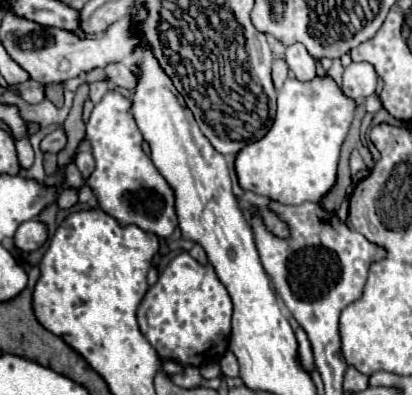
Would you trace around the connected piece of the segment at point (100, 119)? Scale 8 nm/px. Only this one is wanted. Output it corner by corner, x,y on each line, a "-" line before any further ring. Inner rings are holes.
108,91
100,103
96,103
92,115
90,115
90,121
86,123
86,137
90,139
92,143
92,151
94,151
94,159
96,159
96,169
94,173
90,175
88,181
84,181
76,169
74,163
70,163
66,167
66,185
74,187
74,189
80,189
84,183
90,183
96,199
98,199
98,205
112,217
116,217
120,221
120,225
138,225
140,229
148,231
148,233
154,233
158,237
168,237
172,235
172,231
176,229
176,211
174,211
174,193
170,189
170,185
166,183
166,179
158,173
158,169
154,167
152,159
144,153
142,149
142,133
140,129
136,127
136,121
132,117
132,111
130,111
130,99
122,97
120,93
116,91

